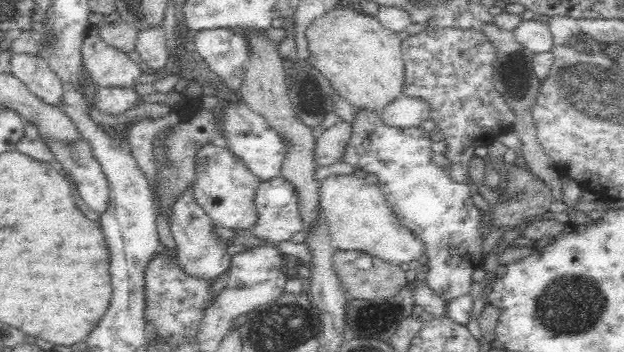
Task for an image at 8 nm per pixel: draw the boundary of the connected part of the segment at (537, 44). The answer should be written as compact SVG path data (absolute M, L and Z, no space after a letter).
M523 19L512 33L515 42L531 52L547 52L552 47L552 36L546 23Z

